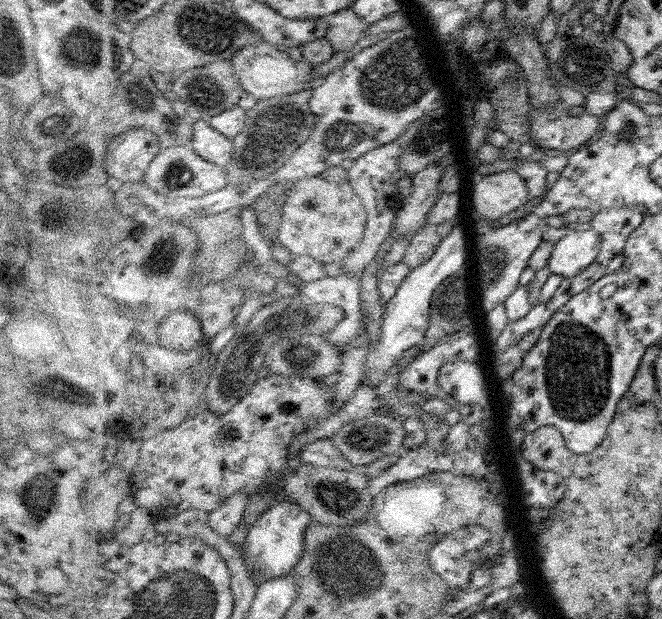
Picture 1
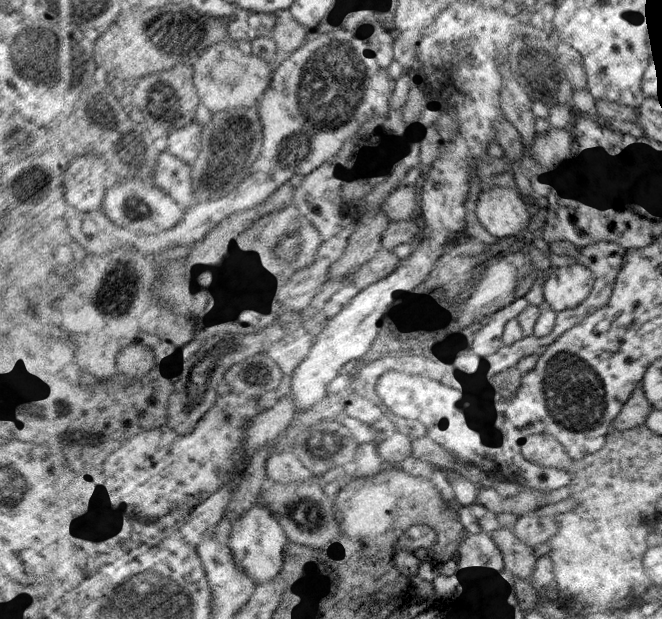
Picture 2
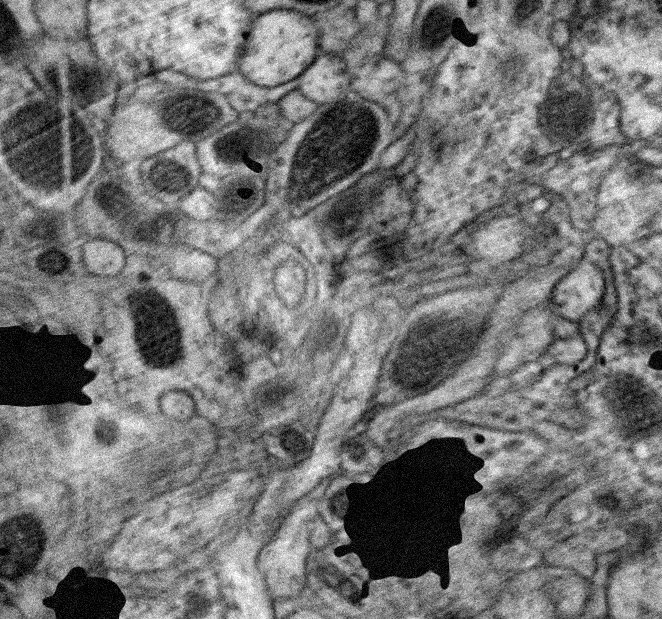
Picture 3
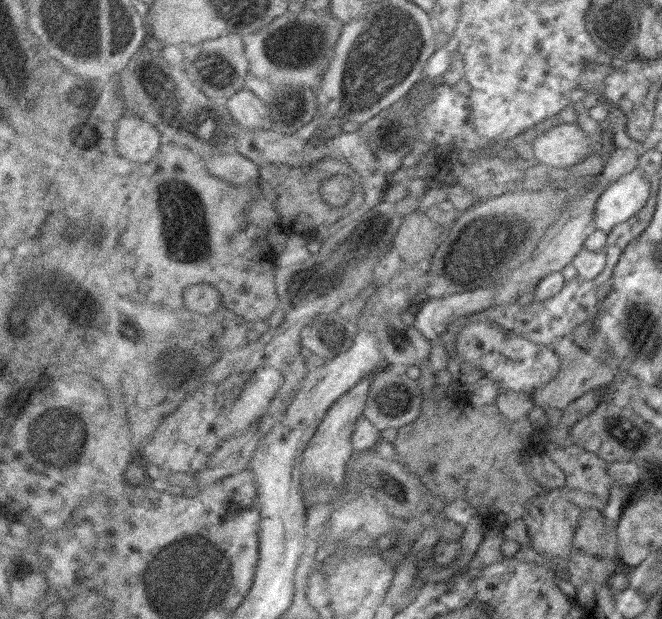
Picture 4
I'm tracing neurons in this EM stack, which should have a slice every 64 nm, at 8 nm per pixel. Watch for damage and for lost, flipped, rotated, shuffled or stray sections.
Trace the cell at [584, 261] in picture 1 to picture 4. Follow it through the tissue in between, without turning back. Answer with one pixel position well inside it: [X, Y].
[624, 199]

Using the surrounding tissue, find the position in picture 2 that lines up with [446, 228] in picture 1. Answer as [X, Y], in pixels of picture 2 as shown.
[405, 247]

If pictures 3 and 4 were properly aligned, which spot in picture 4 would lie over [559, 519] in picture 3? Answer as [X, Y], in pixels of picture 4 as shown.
[577, 444]

